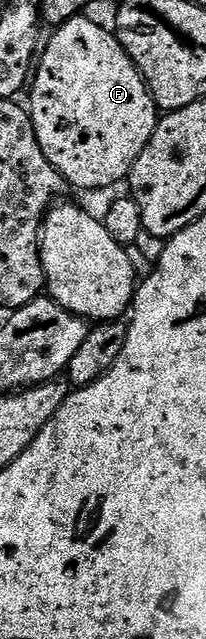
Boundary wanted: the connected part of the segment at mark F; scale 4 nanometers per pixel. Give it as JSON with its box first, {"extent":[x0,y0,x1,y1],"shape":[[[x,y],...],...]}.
{"extent":[30,18,158,191],"shape":[[[84,18],[68,19],[66,22],[59,24],[53,30],[56,32],[49,37],[48,44],[45,47],[43,44],[42,50],[38,55],[38,62],[34,67],[34,74],[30,79],[30,92],[32,91],[30,114],[32,124],[34,125],[34,133],[38,133],[38,145],[42,145],[42,153],[46,153],[50,165],[54,165],[57,173],[64,178],[65,184],[72,186],[73,183],[74,186],[81,187],[84,191],[100,191],[103,187],[114,186],[115,183],[123,184],[128,176],[132,174],[134,161],[138,161],[142,149],[146,149],[146,145],[156,128],[158,108],[156,102],[152,99],[152,94],[148,91],[146,81],[140,76],[139,69],[137,69],[132,58],[126,53],[126,49],[122,49],[122,45],[117,41],[115,34],[109,28],[107,31],[102,24],[95,23],[92,19]]]}

